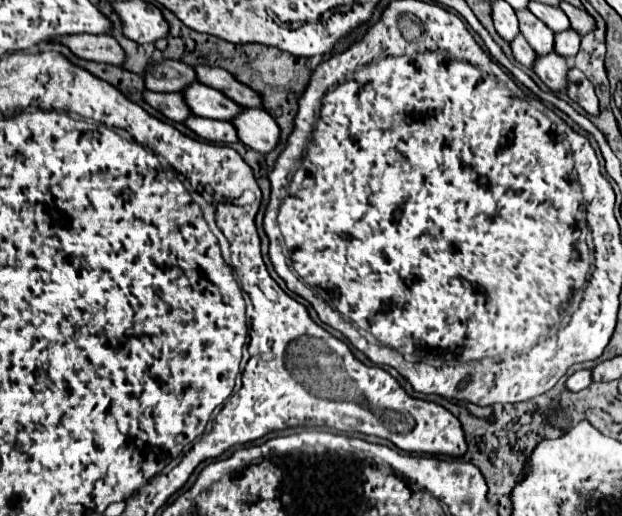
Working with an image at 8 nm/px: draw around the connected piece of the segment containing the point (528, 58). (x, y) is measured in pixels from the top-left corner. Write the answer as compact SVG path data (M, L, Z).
M518 34L510 46L512 46L514 58L516 58L522 66L526 66L526 68L534 68L534 62L536 62L538 56L536 56L536 52L526 44L526 40L524 40L522 34Z

